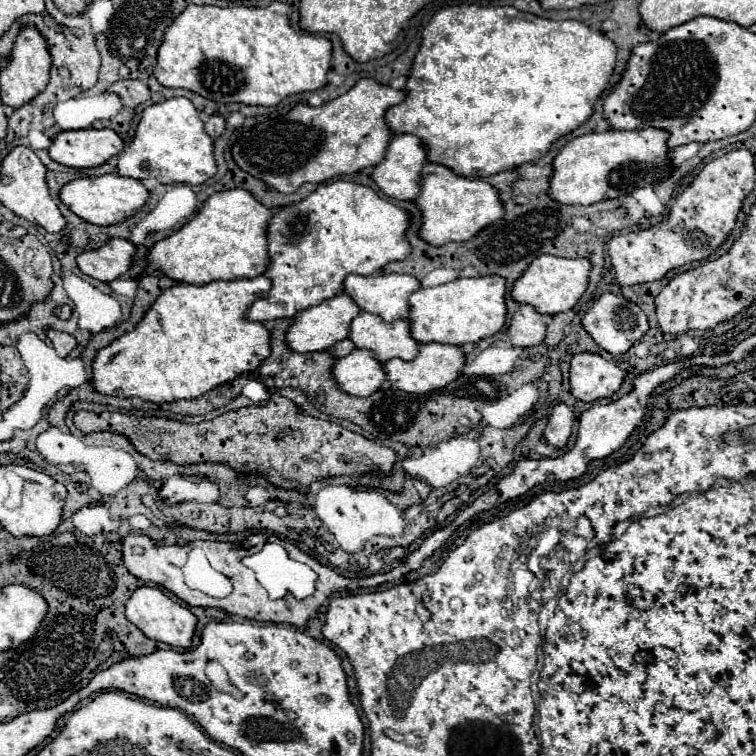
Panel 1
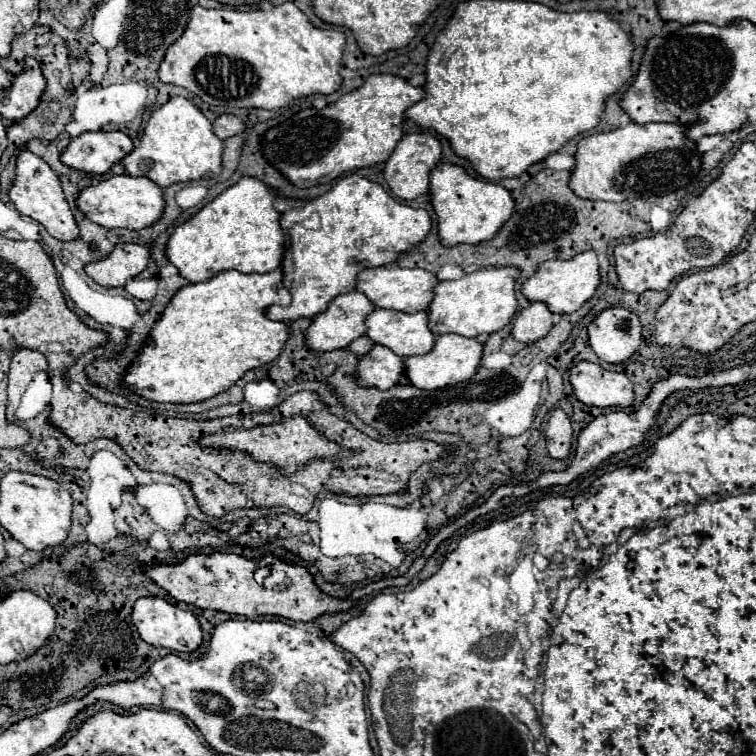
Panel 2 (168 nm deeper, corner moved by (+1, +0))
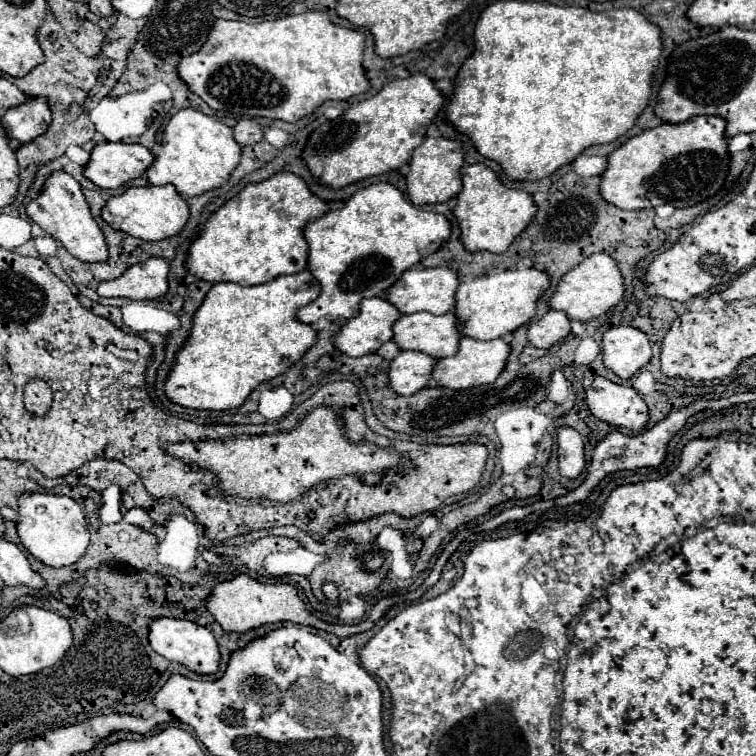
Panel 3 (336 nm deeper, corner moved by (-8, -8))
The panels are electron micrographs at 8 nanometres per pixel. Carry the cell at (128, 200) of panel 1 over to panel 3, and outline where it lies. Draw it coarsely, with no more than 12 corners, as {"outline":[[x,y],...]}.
{"outline":[[175,186],[111,198],[103,220],[135,238],[179,234],[189,206]]}

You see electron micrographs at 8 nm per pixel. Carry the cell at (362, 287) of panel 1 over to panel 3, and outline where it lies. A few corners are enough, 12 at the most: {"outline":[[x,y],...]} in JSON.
{"outline":[[411,268],[385,298],[401,314],[455,308],[453,268]]}

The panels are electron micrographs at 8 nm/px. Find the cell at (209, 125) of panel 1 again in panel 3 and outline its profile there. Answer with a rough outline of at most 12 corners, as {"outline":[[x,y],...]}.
{"outline":[[239,120],[233,128],[241,146],[257,144],[263,128],[255,120]]}

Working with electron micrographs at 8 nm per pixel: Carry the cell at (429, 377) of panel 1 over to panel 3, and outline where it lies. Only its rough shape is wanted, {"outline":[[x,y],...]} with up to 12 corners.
{"outline":[[463,336],[433,382],[451,390],[493,384],[511,346]]}

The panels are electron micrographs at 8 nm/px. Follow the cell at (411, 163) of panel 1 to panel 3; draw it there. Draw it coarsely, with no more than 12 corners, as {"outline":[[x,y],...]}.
{"outline":[[425,138],[409,164],[413,204],[455,198],[465,150]]}

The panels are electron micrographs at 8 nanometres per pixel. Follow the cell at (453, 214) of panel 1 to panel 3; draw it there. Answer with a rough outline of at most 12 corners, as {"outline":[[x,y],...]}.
{"outline":[[485,164],[461,170],[455,218],[469,252],[505,252],[537,206]]}

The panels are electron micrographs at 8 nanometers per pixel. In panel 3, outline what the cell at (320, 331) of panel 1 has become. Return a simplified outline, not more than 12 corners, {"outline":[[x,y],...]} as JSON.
{"outline":[[365,298],[335,334],[347,356],[365,356],[393,338],[401,312],[385,298]]}

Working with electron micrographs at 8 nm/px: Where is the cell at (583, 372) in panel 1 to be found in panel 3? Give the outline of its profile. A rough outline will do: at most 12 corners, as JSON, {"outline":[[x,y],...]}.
{"outline":[[595,376],[585,390],[593,416],[641,432],[647,404],[631,386]]}

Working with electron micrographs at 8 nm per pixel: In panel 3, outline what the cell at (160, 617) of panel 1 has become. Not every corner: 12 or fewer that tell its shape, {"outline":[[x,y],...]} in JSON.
{"outline":[[157,618],[151,648],[197,674],[217,674],[213,634],[187,620]]}

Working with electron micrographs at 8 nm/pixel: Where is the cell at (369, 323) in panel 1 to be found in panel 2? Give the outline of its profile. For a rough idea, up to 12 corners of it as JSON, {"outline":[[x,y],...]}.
{"outline":[[376,308],[366,336],[400,358],[434,346],[428,314]]}

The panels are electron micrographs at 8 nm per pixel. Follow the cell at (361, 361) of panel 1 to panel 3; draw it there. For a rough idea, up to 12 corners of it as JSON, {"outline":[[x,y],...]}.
{"outline":[[403,350],[389,366],[391,388],[411,396],[425,388],[435,358]]}

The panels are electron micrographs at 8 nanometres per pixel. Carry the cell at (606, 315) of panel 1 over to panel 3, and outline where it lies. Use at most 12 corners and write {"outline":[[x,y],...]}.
{"outline":[[633,326],[603,334],[603,364],[631,378],[651,360],[649,338]]}

